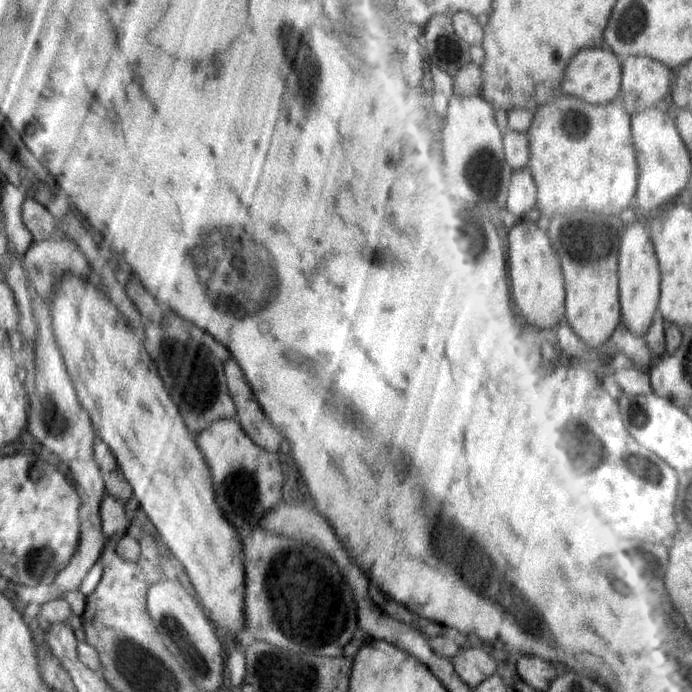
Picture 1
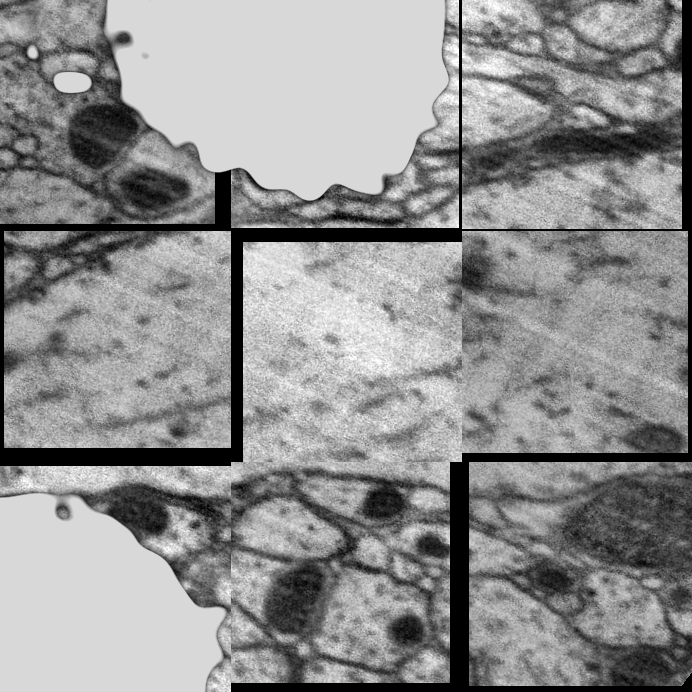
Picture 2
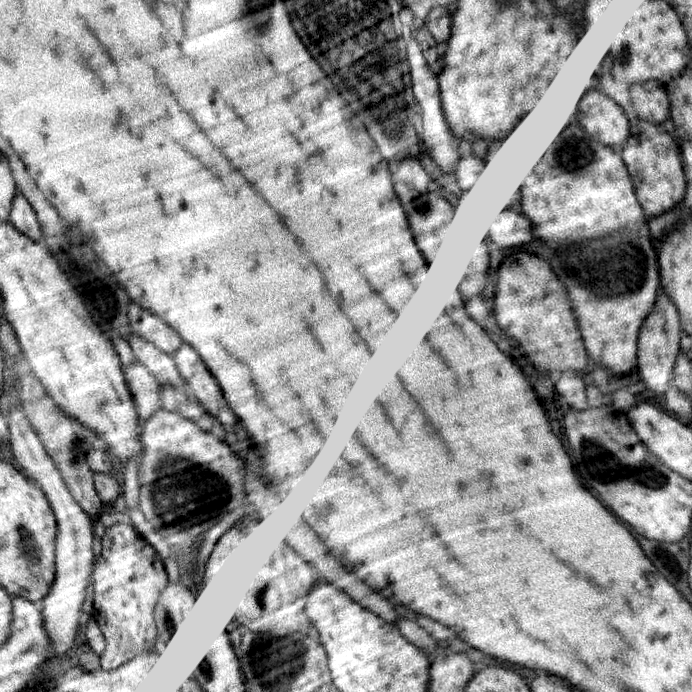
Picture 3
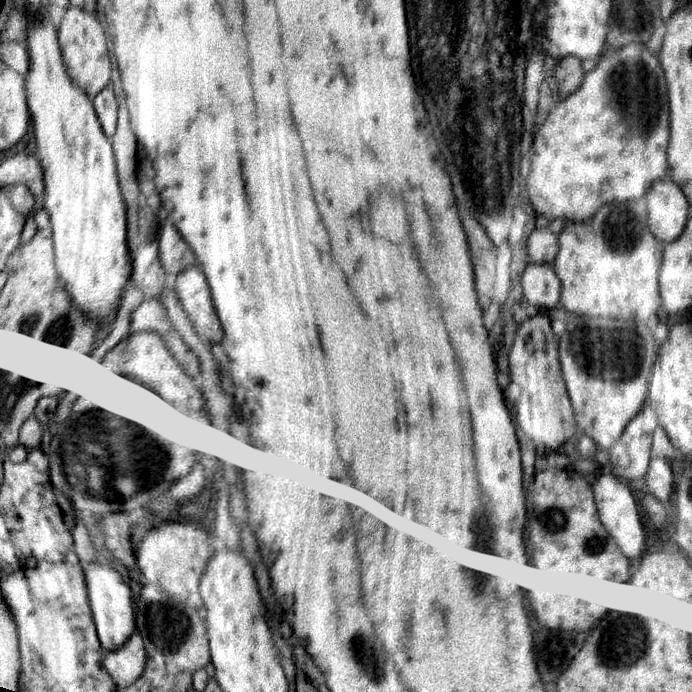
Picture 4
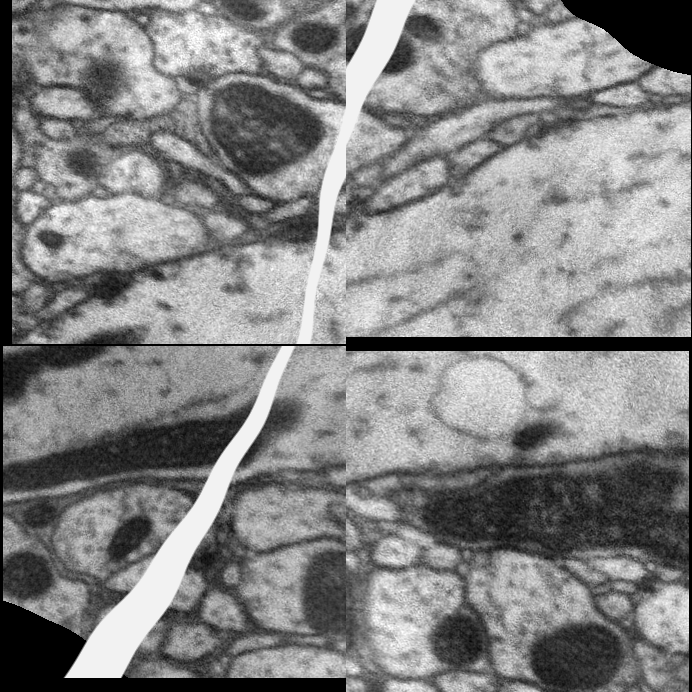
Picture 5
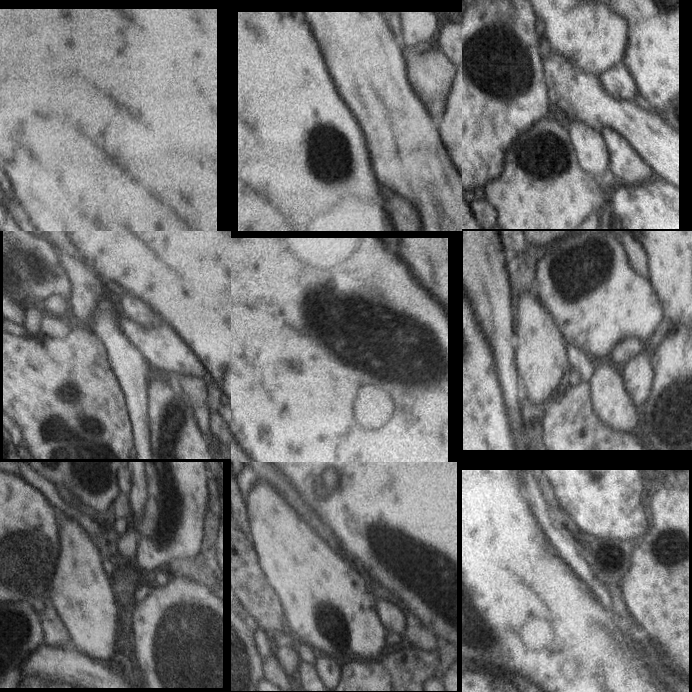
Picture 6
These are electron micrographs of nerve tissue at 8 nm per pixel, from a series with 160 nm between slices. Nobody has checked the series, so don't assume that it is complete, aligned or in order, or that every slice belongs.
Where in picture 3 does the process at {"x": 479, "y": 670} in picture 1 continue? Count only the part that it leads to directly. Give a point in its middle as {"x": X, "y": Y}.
{"x": 452, "y": 671}

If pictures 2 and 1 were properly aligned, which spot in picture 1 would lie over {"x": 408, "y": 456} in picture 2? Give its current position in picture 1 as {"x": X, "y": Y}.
{"x": 411, "y": 269}

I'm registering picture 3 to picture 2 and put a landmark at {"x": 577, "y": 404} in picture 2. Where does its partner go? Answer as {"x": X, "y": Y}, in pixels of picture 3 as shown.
{"x": 278, "y": 112}

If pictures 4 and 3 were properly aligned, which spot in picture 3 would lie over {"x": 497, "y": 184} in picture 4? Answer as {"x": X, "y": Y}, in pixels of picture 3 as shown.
{"x": 410, "y": 142}

